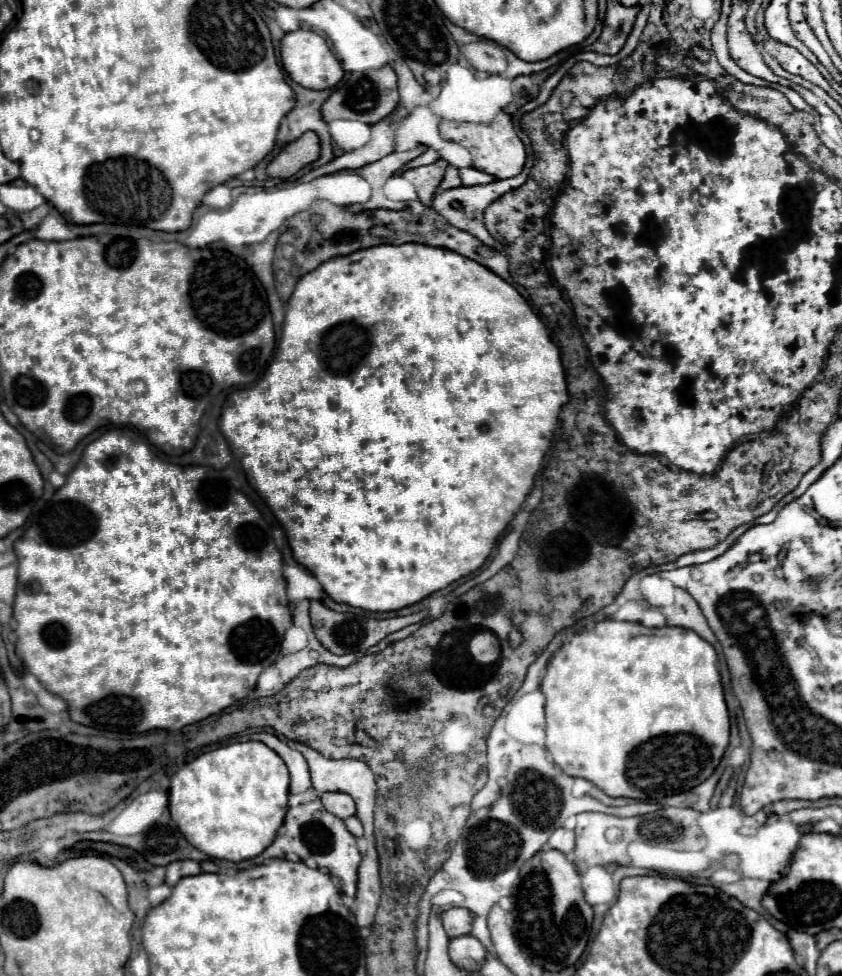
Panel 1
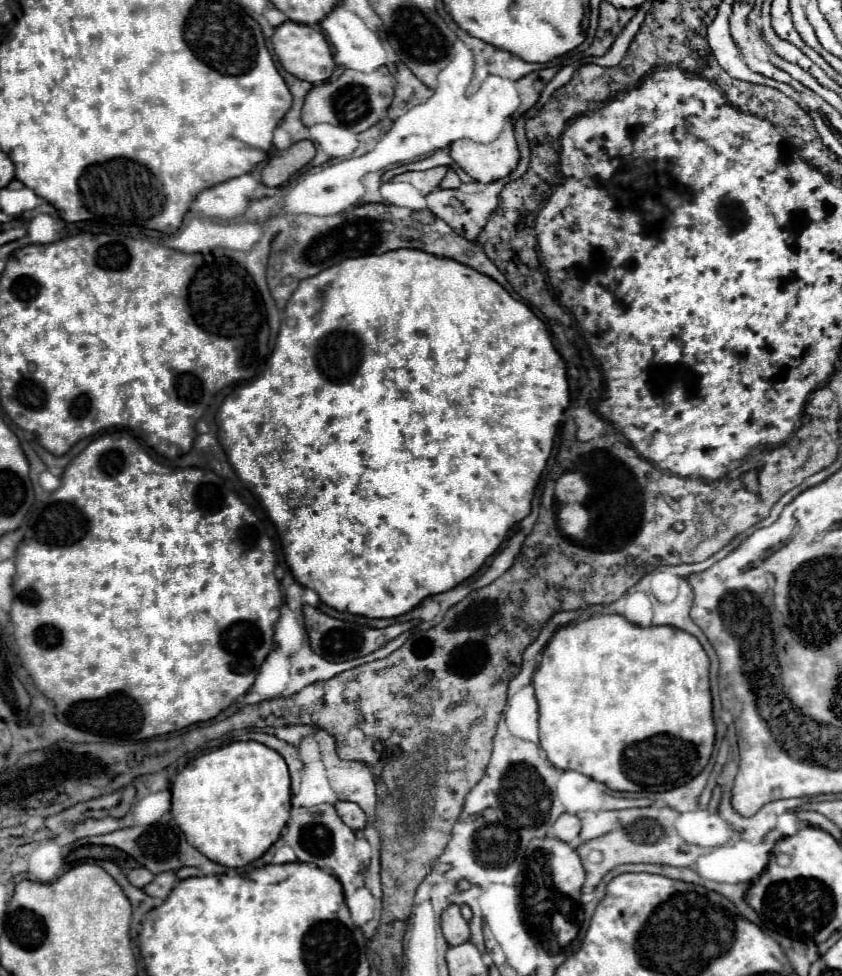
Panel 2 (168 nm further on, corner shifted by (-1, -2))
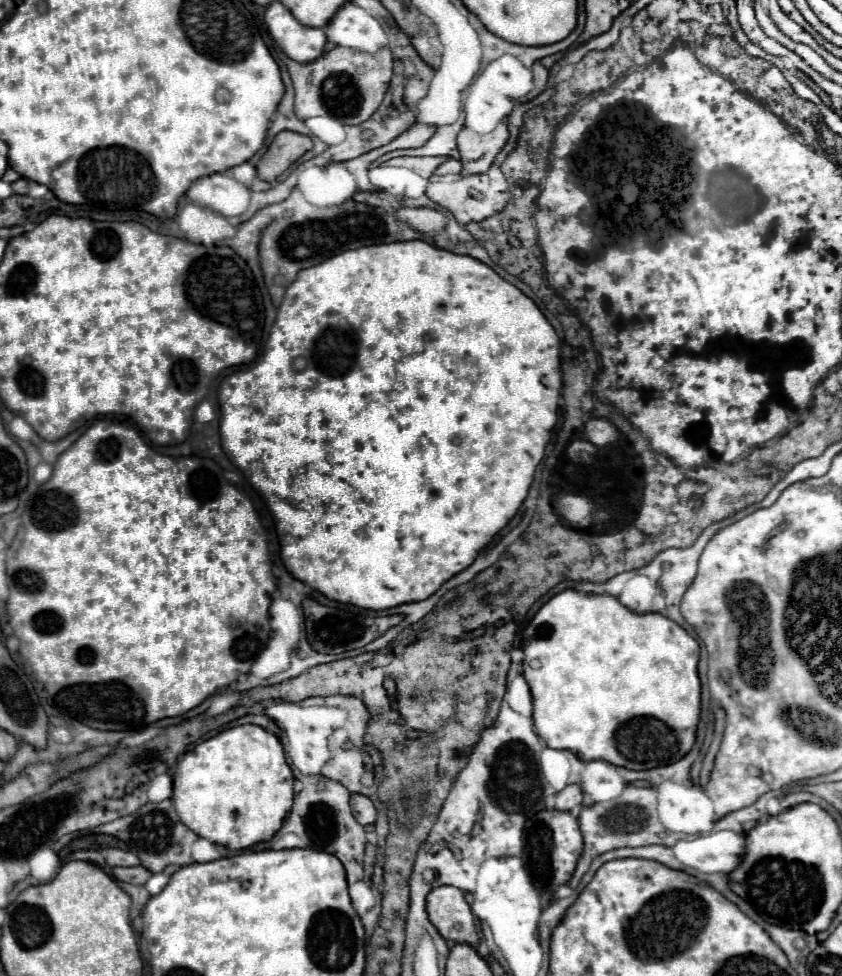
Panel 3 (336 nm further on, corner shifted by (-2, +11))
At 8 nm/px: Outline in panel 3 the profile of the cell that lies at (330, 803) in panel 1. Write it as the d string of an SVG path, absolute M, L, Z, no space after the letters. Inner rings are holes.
M352 794L350 808L352 808L352 814L354 814L354 818L356 818L358 824L362 824L362 826L374 824L374 820L376 820L376 808L374 808L374 804L372 804L372 800L368 796Z

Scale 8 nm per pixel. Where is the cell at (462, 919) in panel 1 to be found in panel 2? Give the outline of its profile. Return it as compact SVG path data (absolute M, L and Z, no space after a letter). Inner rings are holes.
M449 905L441 913L441 929L443 929L443 935L449 945L461 945L461 943L469 941L469 925L461 917L459 905Z

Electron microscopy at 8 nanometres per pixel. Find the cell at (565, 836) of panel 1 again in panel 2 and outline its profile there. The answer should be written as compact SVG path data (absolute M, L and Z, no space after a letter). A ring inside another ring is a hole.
M563 813L551 827L551 835L565 841L565 843L571 843L581 831L581 821L577 815L571 815L571 813Z

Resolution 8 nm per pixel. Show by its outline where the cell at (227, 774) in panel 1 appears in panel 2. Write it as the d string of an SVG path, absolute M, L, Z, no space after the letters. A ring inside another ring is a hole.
M235 741L193 759L181 773L177 773L171 785L171 793L171 815L189 839L189 845L225 867L243 867L259 859L279 839L281 829L291 817L291 787L287 763L277 751L257 741Z

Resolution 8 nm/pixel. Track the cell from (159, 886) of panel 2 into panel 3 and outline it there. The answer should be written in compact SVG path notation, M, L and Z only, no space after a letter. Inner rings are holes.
M132 866L132 868L114 868L114 878L122 880L122 882L130 882L130 884L146 884L146 880L150 878L150 870L142 868L142 866Z

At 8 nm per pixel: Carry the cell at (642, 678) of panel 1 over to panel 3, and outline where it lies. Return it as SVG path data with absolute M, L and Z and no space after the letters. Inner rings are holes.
M564 590L552 596L538 614L528 622L522 634L522 672L532 690L534 698L534 726L538 736L544 740L548 748L570 750L580 760L604 760L614 766L622 766L628 770L650 770L674 764L682 760L696 744L698 718L700 718L700 678L698 678L698 660L700 660L700 644L674 620L662 614L636 614L622 606L614 596L608 594L580 594L576 590Z

